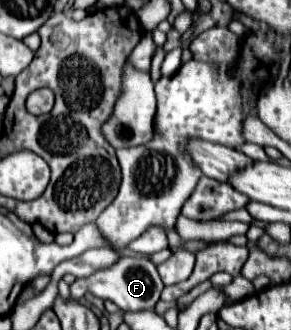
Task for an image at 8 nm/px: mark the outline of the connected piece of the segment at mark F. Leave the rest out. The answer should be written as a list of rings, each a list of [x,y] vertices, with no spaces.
[[[121,256],[117,264],[113,264],[111,268],[99,270],[89,278],[79,278],[75,280],[71,286],[71,298],[73,300],[81,300],[85,296],[85,292],[93,292],[95,296],[101,296],[103,300],[113,300],[123,312],[141,312],[141,310],[153,310],[161,290],[163,290],[163,282],[159,280],[157,268],[153,262],[149,262],[145,256]]]

